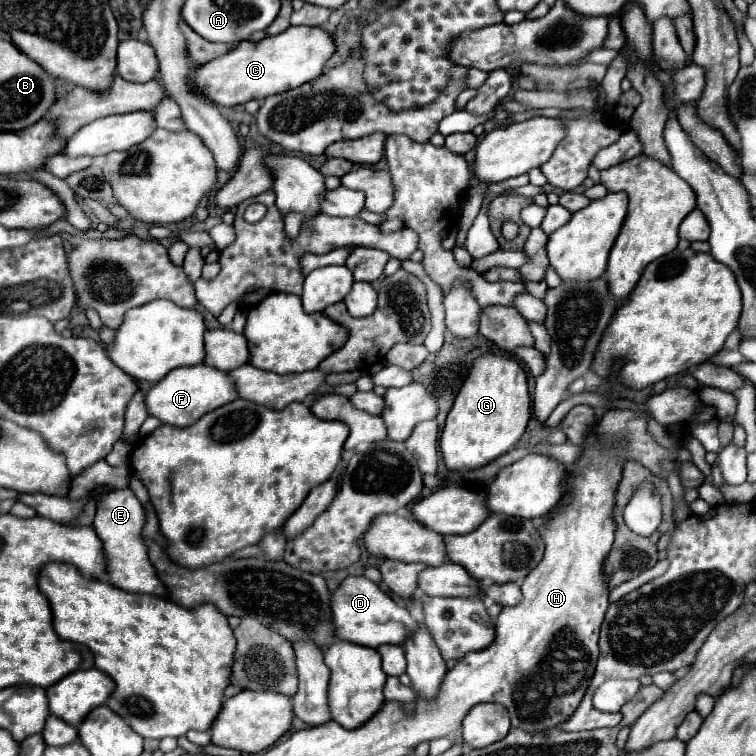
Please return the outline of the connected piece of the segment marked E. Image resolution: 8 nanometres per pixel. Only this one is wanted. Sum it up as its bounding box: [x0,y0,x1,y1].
[93,489,169,597]

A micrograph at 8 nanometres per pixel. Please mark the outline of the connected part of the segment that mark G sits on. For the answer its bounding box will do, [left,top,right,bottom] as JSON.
[441,353,531,471]

